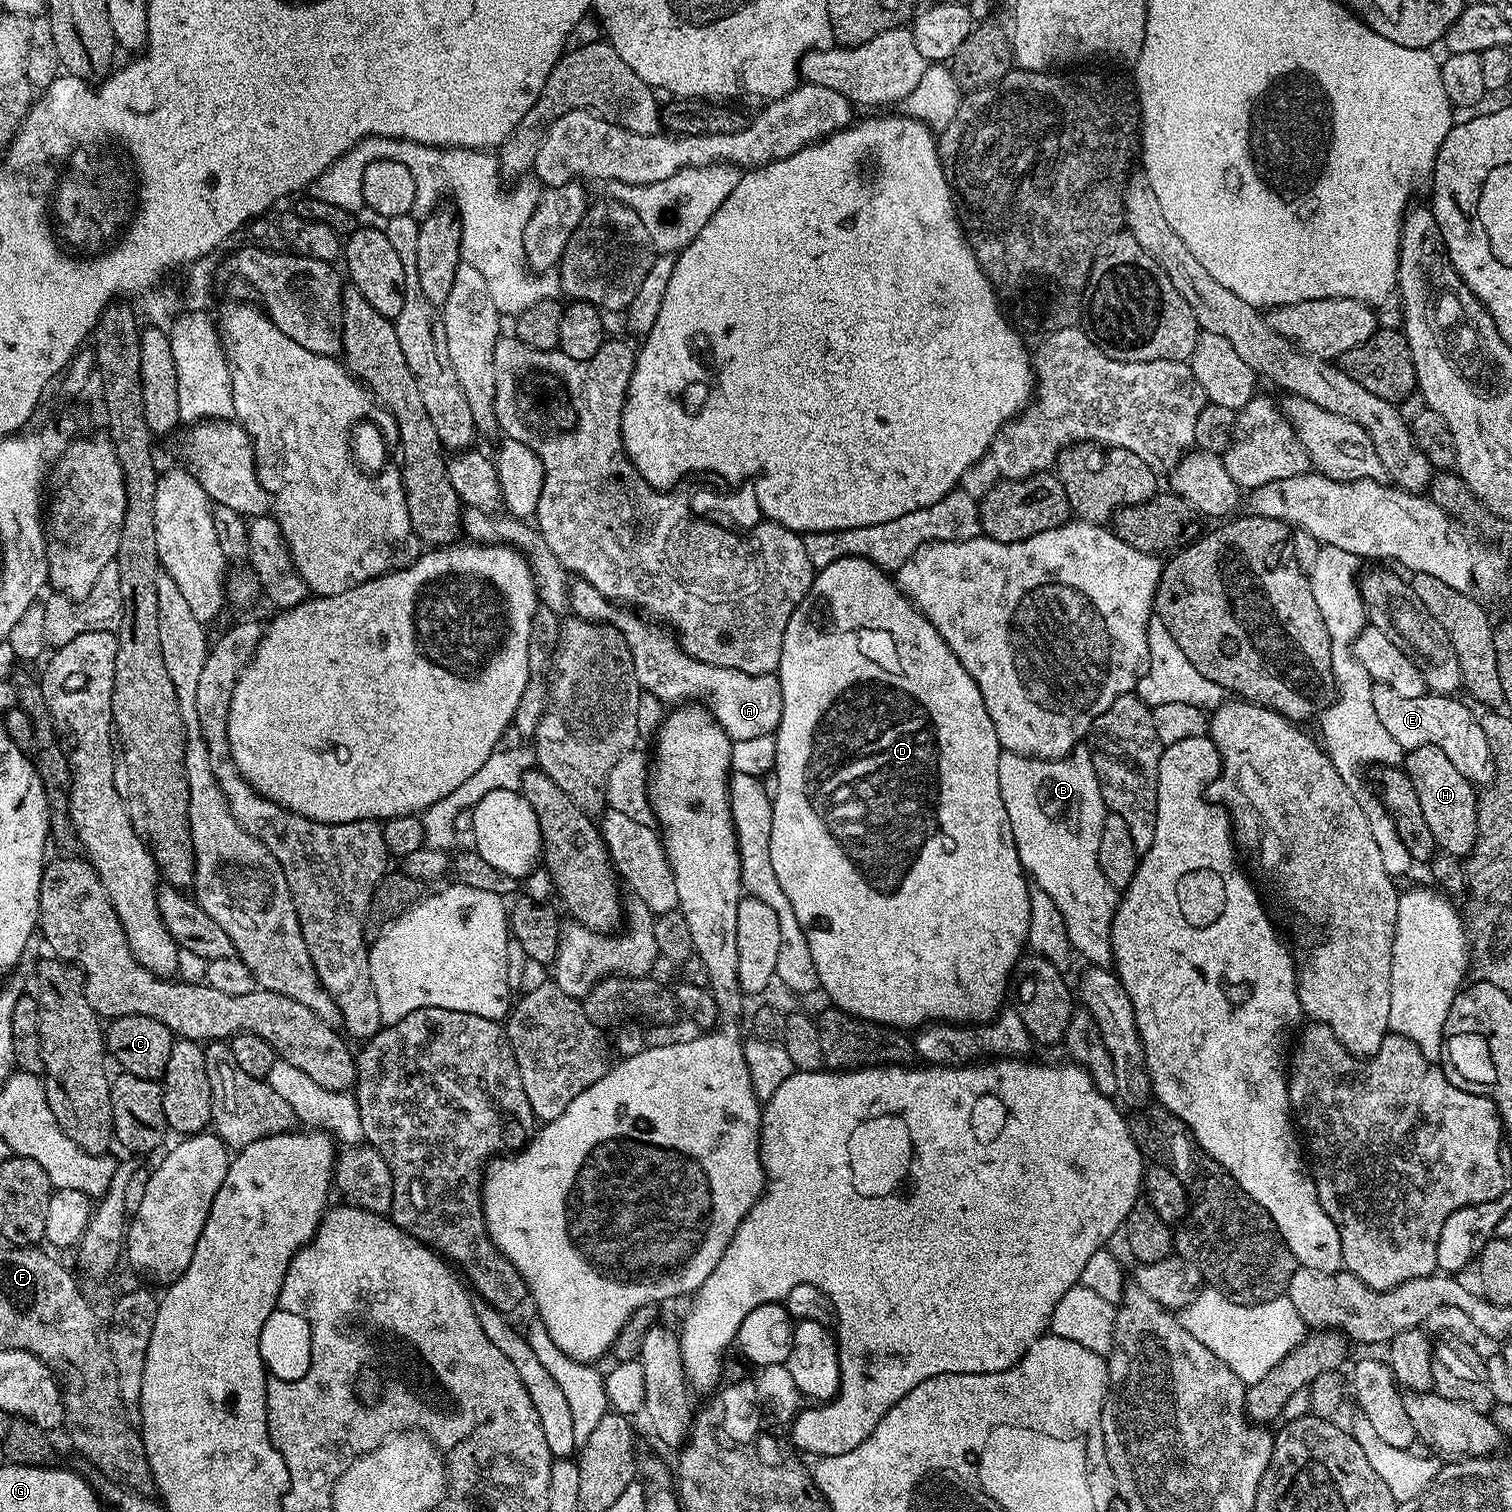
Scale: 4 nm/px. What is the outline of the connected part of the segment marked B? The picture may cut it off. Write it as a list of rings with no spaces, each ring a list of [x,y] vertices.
[[[1087,743],[1076,745],[1068,756],[1058,760],[1036,760],[1031,756],[1019,756],[1017,752],[1001,751],[998,758],[998,786],[1002,790],[1002,802],[1006,802],[1006,814],[1010,814],[1010,830],[1014,830],[1014,846],[1018,846],[1018,858],[1035,887],[1046,890],[1054,898],[1062,918],[1066,922],[1066,934],[1070,938],[1075,955],[1092,966],[1112,964],[1112,923],[1118,903],[1118,890],[1106,882],[1099,862],[1099,842],[1106,809],[1098,778],[1094,774],[1092,751]]]

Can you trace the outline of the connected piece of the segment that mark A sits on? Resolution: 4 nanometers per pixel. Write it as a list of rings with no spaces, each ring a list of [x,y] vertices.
[[[652,622],[636,624],[636,636],[628,647],[634,658],[634,670],[645,693],[653,692],[667,706],[680,706],[705,692],[712,717],[734,740],[762,738],[775,733],[782,718],[782,690],[775,675],[751,676],[737,668],[719,668],[688,655],[671,635],[667,636]]]

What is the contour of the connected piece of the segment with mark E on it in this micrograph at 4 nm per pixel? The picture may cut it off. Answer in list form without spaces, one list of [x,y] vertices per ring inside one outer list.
[[[1374,683],[1373,698],[1375,713],[1379,721],[1386,726],[1395,742],[1405,750],[1421,748],[1433,744],[1441,748],[1454,762],[1458,774],[1462,774],[1474,786],[1488,786],[1496,778],[1496,764],[1492,761],[1492,751],[1486,742],[1486,734],[1482,734],[1477,713],[1471,712],[1460,700],[1452,700],[1451,695],[1437,696],[1425,694],[1418,698],[1402,698],[1398,690],[1389,684]]]

